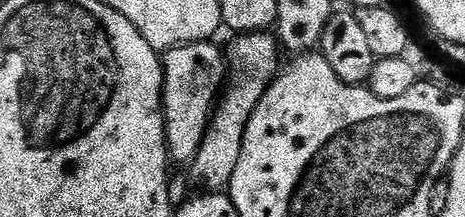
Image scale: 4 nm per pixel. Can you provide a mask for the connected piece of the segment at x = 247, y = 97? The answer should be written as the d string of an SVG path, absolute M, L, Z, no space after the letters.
M250 31L238 34L234 39L237 40L227 47L227 65L231 70L231 82L224 88L205 132L204 141L189 165L192 183L198 190L207 193L219 193L228 188L235 167L239 163L242 141L251 113L258 107L263 93L267 93L267 89L279 74L277 62L280 61L282 52L279 50L278 40L272 34Z

